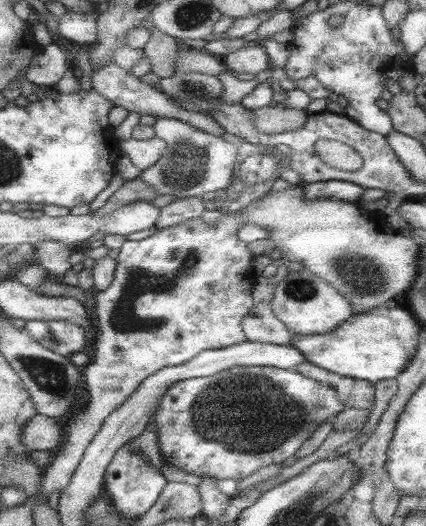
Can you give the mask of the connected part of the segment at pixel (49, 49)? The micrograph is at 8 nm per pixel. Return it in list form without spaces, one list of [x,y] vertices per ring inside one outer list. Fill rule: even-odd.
[[[52,42],[45,46],[40,54],[33,57],[24,77],[33,84],[54,87],[69,66],[72,65],[67,52]]]

